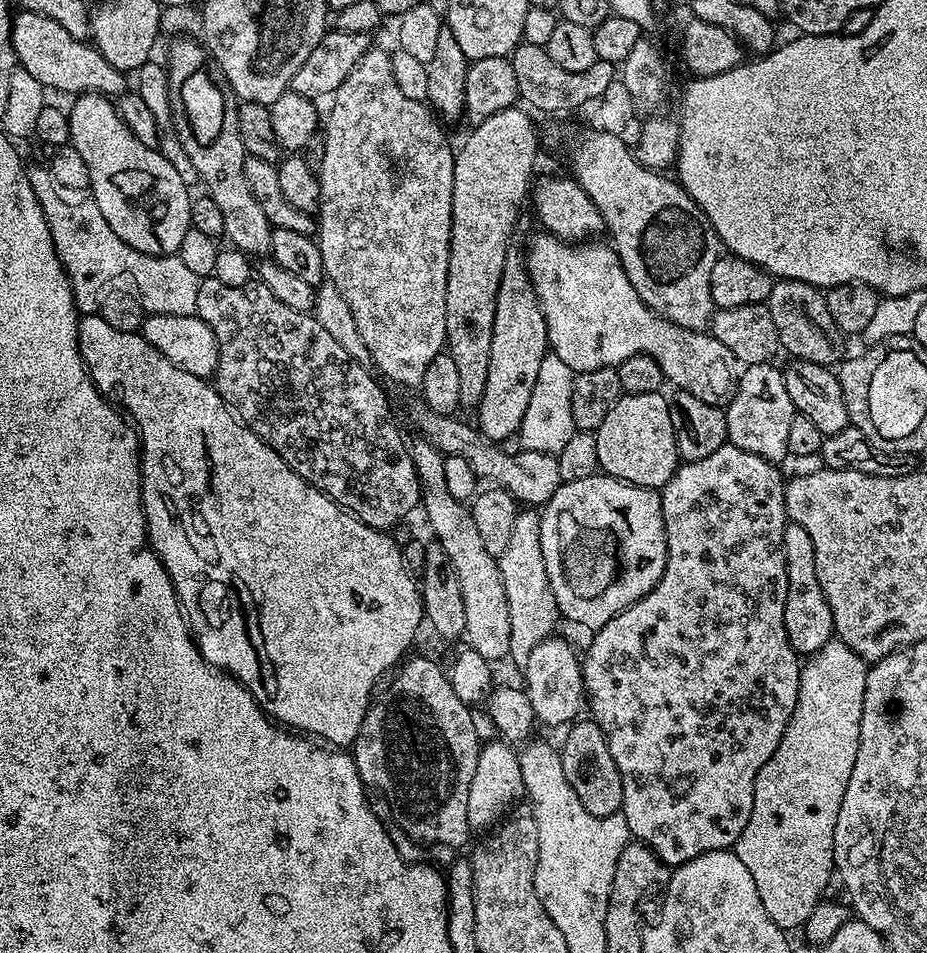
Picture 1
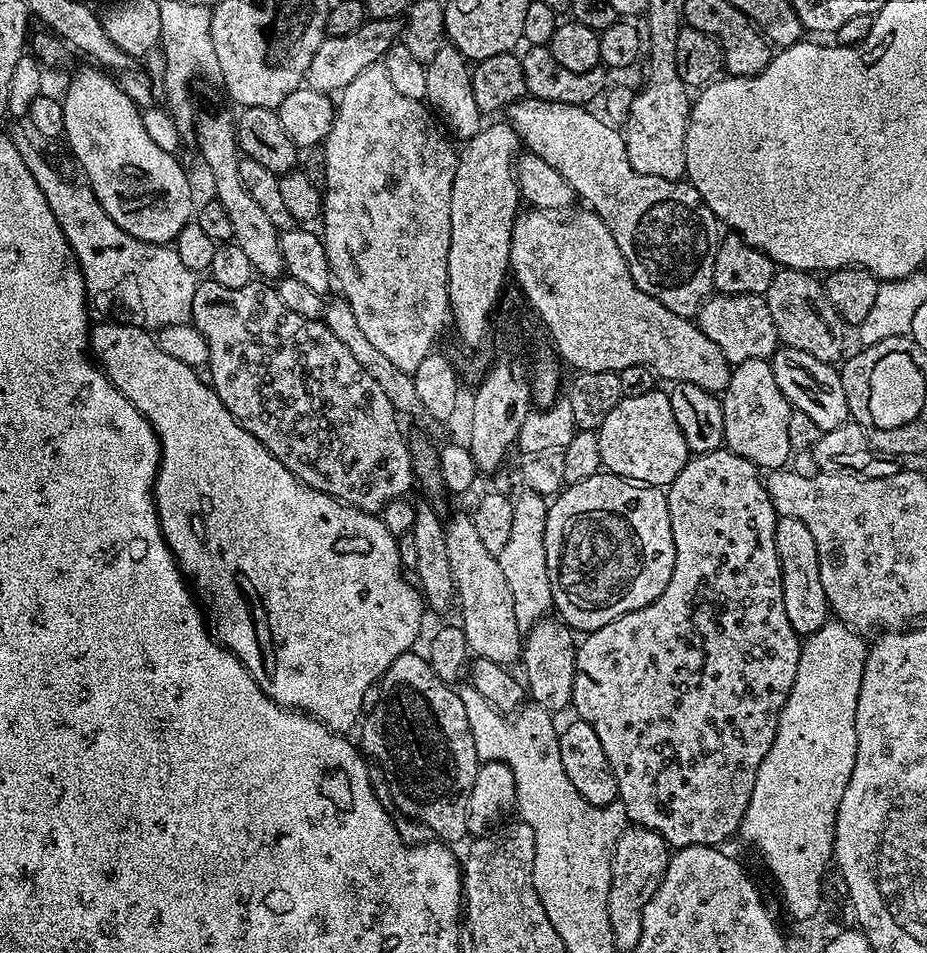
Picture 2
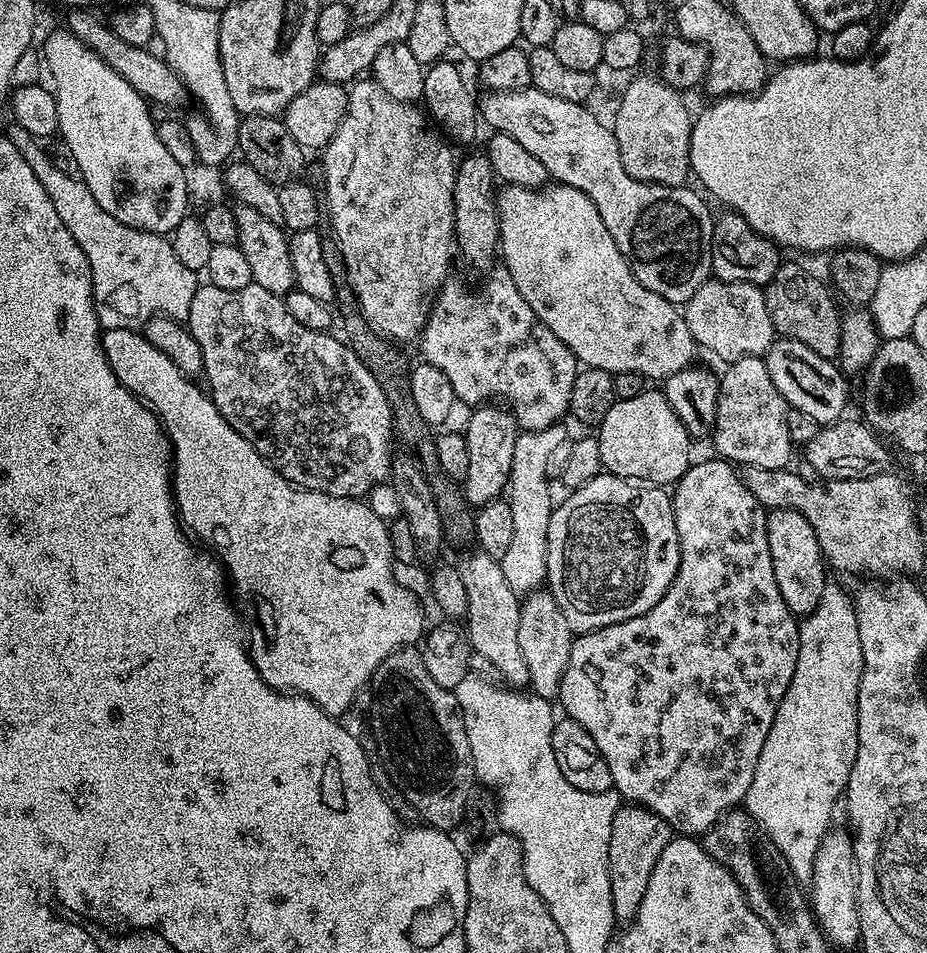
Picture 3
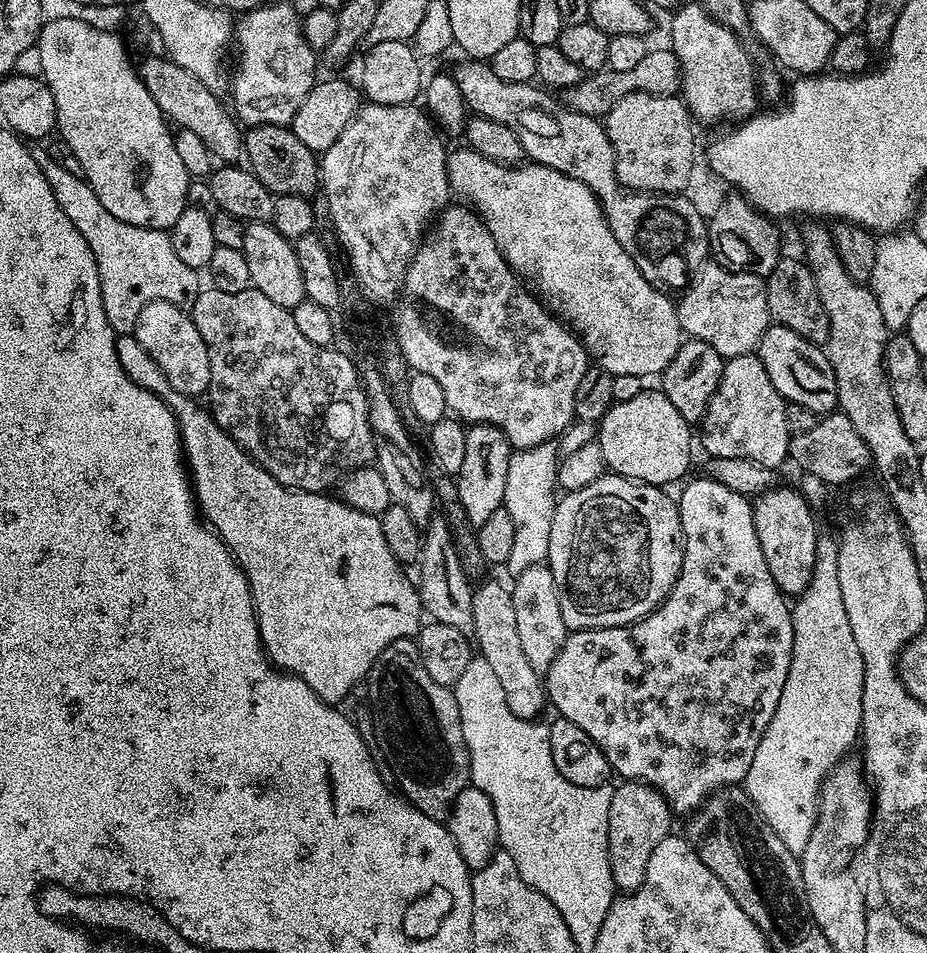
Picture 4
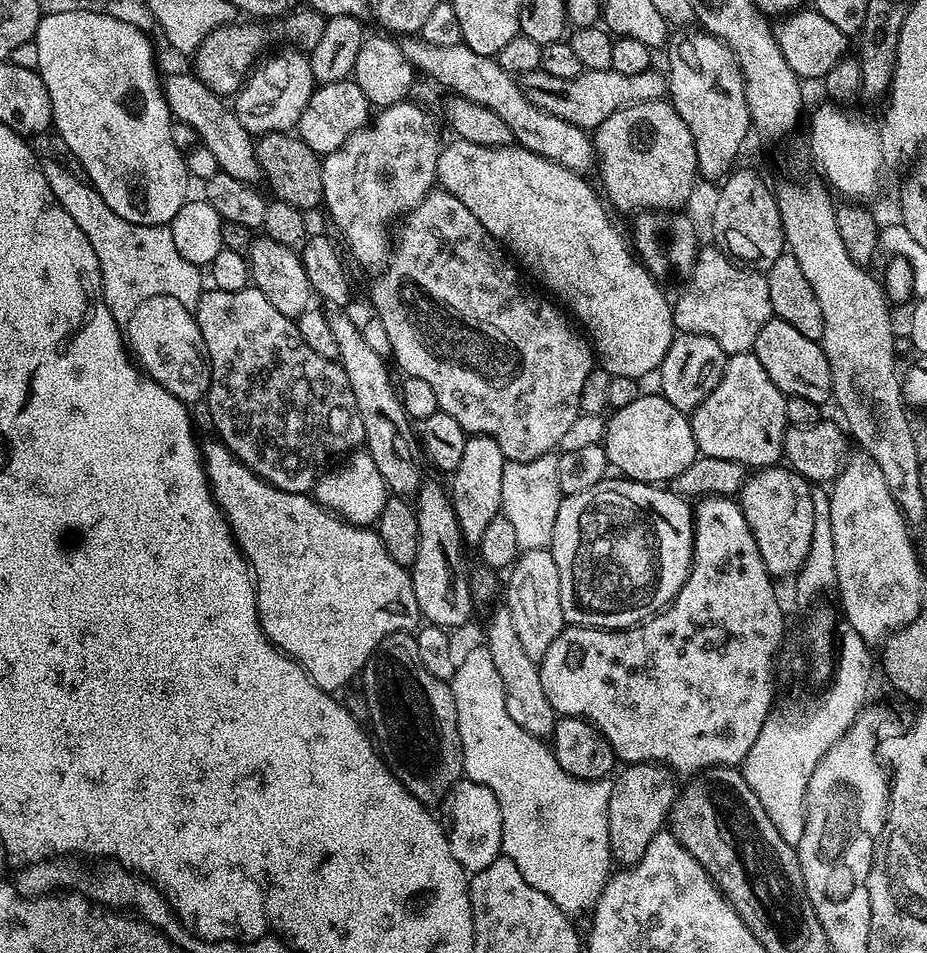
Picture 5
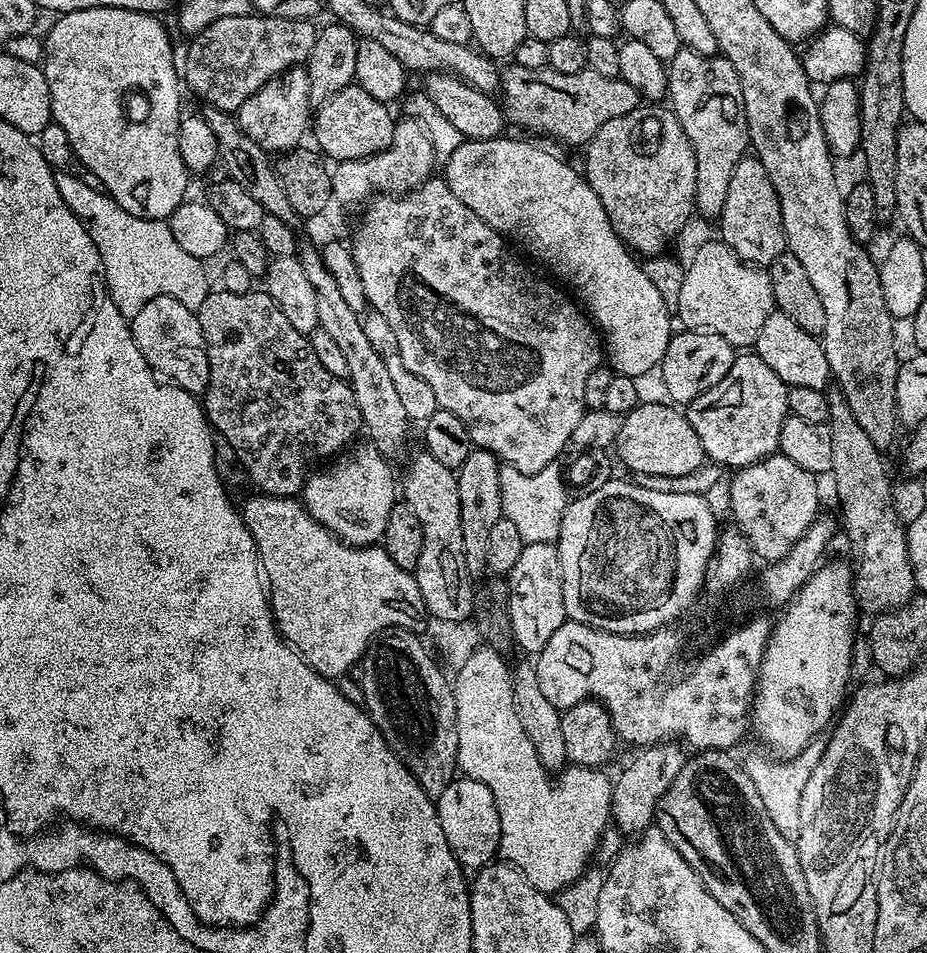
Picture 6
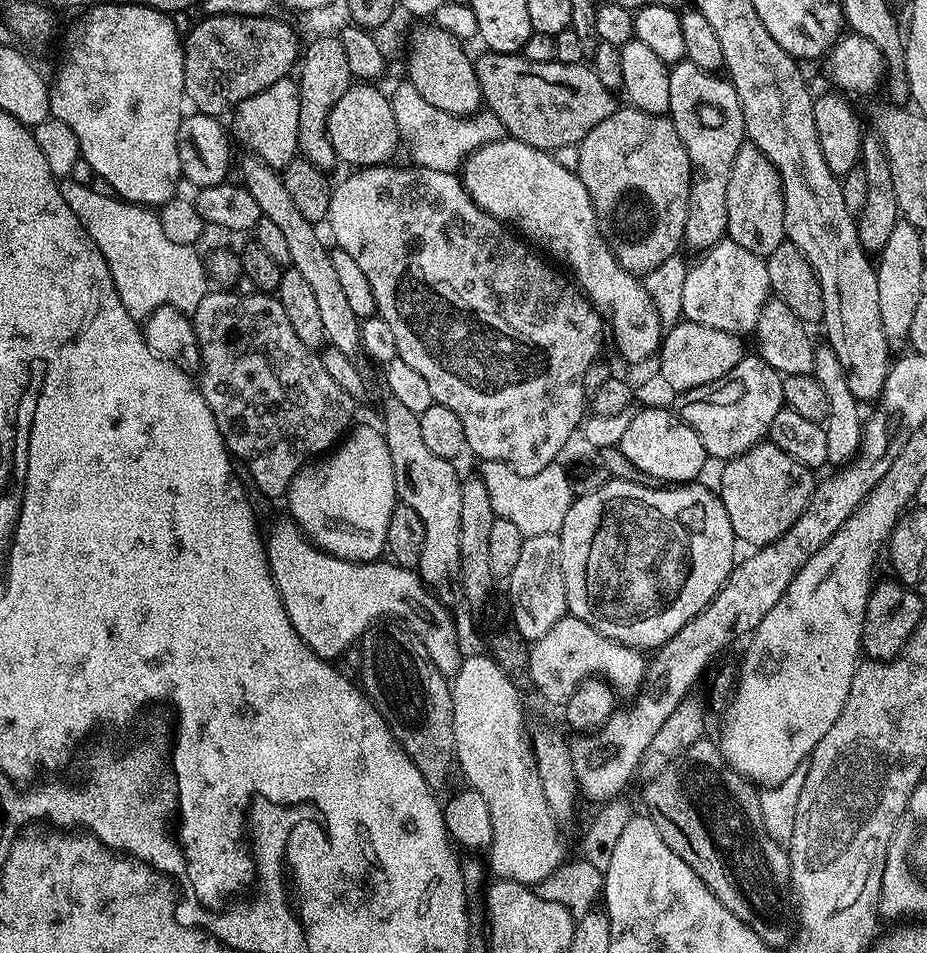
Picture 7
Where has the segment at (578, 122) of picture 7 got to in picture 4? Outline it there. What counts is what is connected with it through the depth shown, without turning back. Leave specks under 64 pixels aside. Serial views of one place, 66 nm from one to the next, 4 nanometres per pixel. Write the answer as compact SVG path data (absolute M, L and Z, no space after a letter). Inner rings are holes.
M653 47L646 54L646 58L642 58L642 62L638 62L638 66L634 66L634 70L622 70L621 72L605 70L585 75L584 79L575 88L567 89L563 93L562 100L563 103L576 112L581 112L587 116L604 118L607 117L609 110L618 101L626 98L626 94L645 92L655 96L674 96L681 91L681 88L680 63L673 54L671 47Z

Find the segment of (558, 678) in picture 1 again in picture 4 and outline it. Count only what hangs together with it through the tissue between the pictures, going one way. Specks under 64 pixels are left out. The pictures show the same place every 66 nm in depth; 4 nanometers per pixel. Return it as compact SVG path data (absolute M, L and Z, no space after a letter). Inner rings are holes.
M547 563L535 564L522 570L522 574L515 577L514 583L516 585L511 585L510 591L514 602L514 619L518 621L518 638L522 642L522 651L526 653L530 666L534 666L536 672L547 673L549 666L558 654L558 650L562 650L565 638L570 634L570 629L562 618L562 610L558 606L558 586L554 582L554 574Z

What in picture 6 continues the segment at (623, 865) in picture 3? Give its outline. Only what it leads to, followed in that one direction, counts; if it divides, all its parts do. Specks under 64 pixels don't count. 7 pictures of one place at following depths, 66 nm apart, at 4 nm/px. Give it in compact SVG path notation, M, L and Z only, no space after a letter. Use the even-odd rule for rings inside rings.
M664 741L643 747L634 760L613 781L611 819L628 838L639 837L653 827L656 809L666 790L672 788L686 764L687 751L679 741Z

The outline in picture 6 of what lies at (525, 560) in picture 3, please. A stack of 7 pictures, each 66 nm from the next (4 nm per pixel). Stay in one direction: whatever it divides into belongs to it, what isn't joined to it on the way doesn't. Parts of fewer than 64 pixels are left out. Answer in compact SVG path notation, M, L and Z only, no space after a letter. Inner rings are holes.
M559 463L546 466L534 474L514 470L507 466L500 470L500 493L502 494L503 519L514 522L518 534L525 544L559 541L562 522L566 518L570 493L566 487L566 476Z

